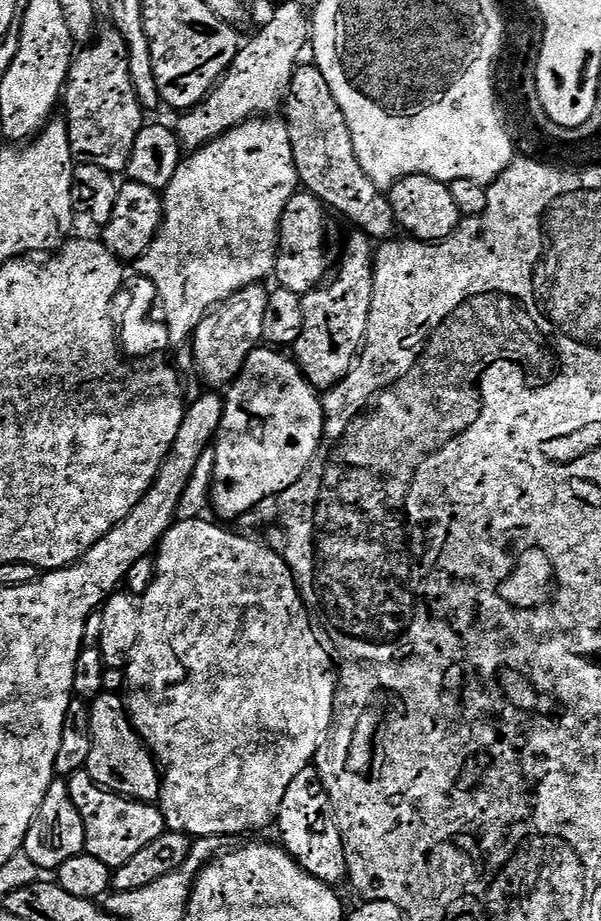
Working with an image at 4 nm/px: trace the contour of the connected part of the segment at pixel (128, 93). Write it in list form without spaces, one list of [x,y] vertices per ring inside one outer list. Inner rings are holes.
[[[108,26],[79,53],[75,53],[72,66],[68,70],[68,83],[62,93],[62,108],[68,111],[66,123],[73,161],[93,164],[113,174],[123,173],[130,162],[134,142],[142,135],[144,112],[136,97],[136,84],[132,81],[132,64],[128,61],[128,44],[121,29]]]

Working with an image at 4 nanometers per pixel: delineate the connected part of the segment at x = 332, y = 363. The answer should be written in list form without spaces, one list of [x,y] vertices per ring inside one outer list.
[[[322,286],[307,294],[312,300],[303,297],[304,326],[294,345],[294,359],[313,388],[331,390],[348,377],[363,349],[372,299],[368,292],[326,292]]]

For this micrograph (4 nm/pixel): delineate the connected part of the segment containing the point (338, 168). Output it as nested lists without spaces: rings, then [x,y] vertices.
[[[308,62],[305,68],[296,68],[292,76],[290,95],[286,100],[287,108],[286,123],[290,130],[290,142],[300,184],[329,209],[337,208],[368,237],[388,236],[392,231],[397,231],[392,203],[362,170],[354,150],[352,131],[348,128],[342,110],[334,102],[326,78],[322,78],[315,63]]]

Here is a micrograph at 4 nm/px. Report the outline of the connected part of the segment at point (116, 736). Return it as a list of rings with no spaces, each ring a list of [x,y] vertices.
[[[105,690],[91,701],[90,708],[92,708],[92,720],[90,719],[92,749],[86,772],[92,775],[89,776],[91,781],[118,796],[127,796],[130,800],[159,801],[162,795],[162,773],[152,753],[132,727],[125,697],[115,696],[112,690]]]

